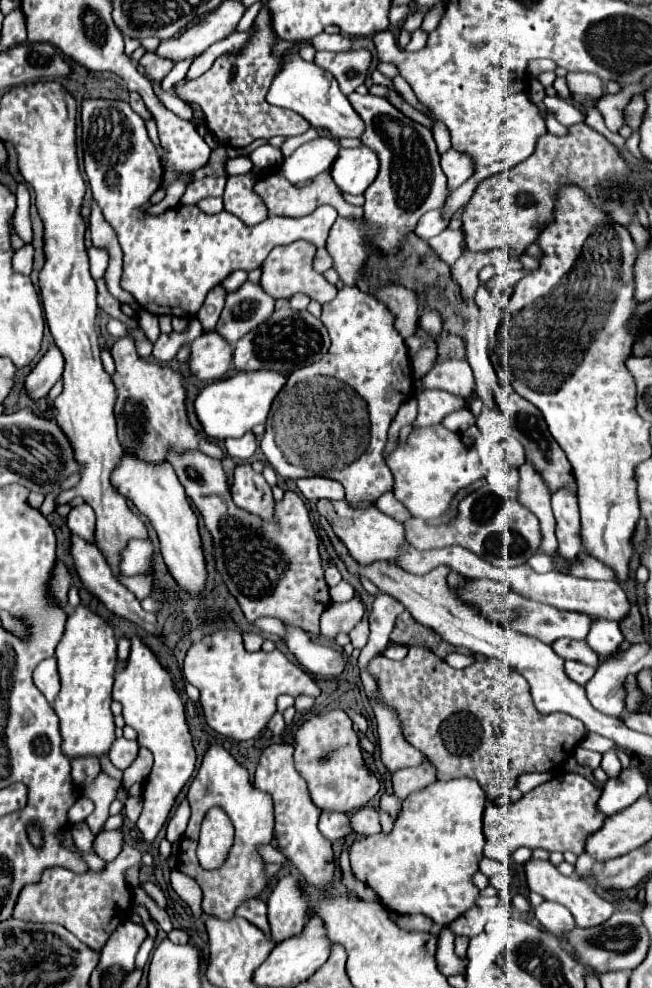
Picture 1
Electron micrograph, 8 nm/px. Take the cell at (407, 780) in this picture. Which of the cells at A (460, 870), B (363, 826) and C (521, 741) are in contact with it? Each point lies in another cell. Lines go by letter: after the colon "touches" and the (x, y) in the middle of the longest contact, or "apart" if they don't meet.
A: touches (419, 789)
B: apart
C: touches (433, 764)

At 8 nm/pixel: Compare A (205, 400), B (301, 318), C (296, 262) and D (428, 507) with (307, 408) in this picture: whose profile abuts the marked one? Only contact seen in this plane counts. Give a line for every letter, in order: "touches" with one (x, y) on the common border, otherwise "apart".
A: touches (275, 397)
B: touches (323, 355)
C: touches (332, 300)
D: touches (390, 471)

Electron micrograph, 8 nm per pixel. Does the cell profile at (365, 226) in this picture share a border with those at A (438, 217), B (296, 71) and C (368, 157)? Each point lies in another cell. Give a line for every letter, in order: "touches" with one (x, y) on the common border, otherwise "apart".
A: touches (425, 213)
B: touches (358, 115)
C: touches (378, 168)

